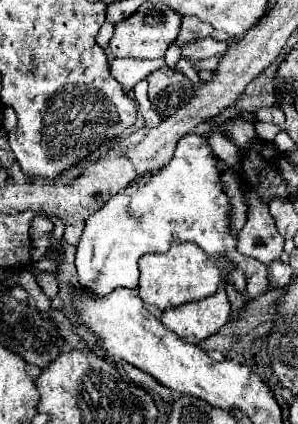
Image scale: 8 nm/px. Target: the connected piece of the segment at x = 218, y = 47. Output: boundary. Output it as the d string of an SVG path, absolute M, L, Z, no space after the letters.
M211 36L207 38L199 38L195 42L187 42L189 46L181 46L181 56L183 58L192 59L209 59L217 54L225 54L227 52L227 44L219 42Z

